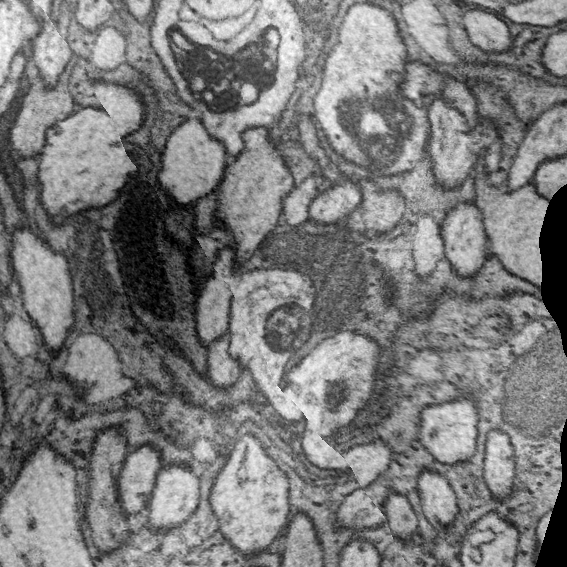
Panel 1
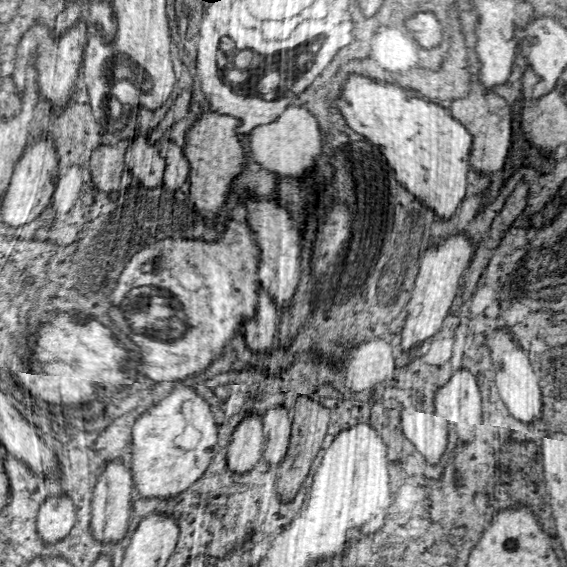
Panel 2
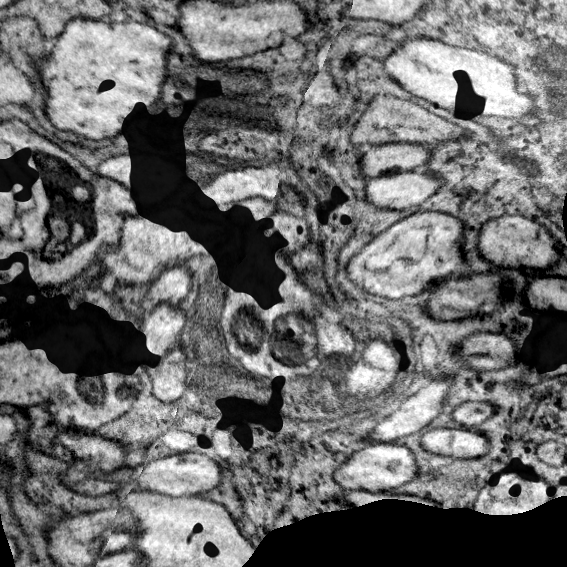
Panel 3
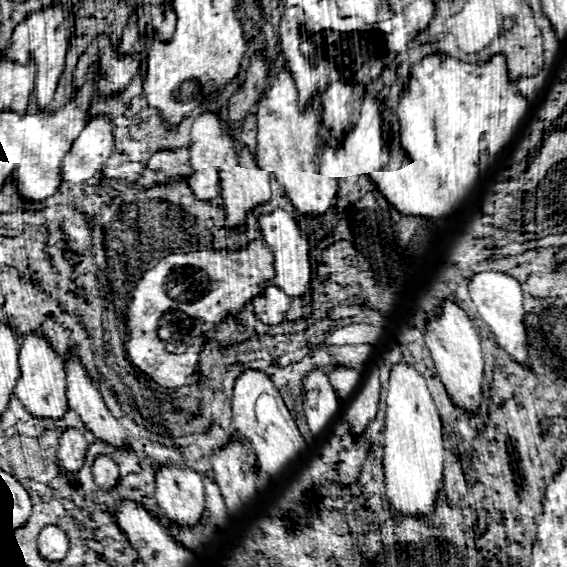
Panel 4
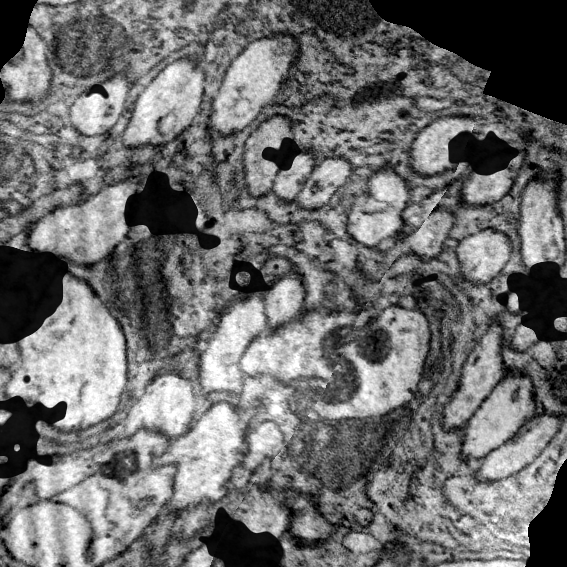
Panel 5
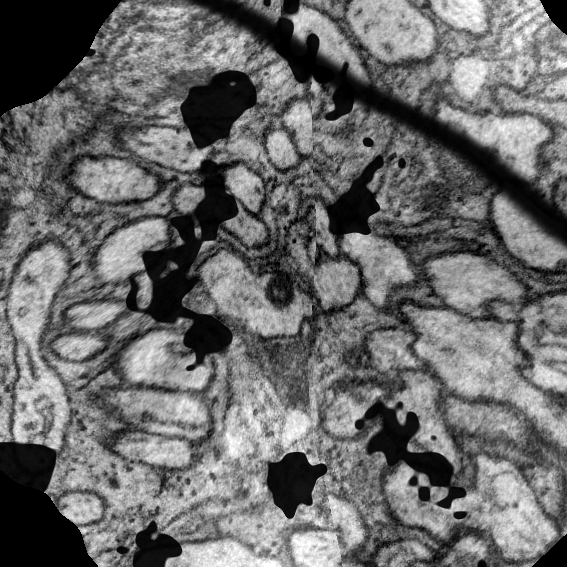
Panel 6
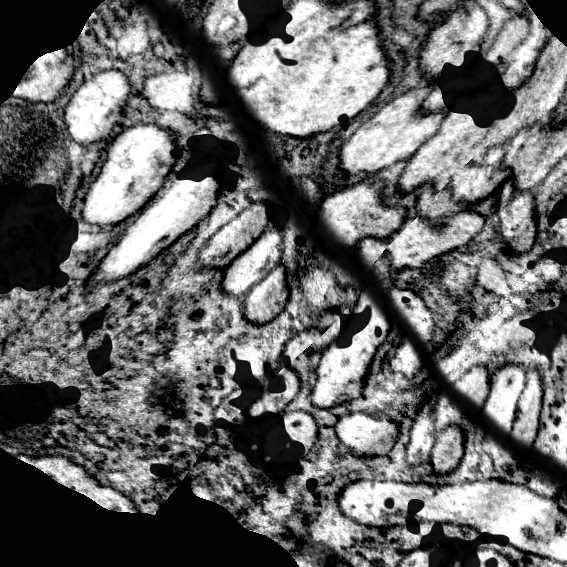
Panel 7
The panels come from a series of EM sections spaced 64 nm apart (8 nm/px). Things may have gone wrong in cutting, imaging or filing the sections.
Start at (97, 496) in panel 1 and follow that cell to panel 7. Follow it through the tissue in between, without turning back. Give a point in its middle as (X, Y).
(233, 238)

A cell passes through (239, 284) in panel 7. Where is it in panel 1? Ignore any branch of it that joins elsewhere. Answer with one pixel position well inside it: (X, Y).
(141, 468)

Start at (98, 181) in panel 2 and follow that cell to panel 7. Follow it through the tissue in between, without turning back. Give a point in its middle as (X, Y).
(517, 228)

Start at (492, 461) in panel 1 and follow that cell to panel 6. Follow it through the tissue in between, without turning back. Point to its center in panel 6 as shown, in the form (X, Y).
(138, 446)

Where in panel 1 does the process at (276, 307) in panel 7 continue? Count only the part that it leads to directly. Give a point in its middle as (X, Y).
(175, 496)

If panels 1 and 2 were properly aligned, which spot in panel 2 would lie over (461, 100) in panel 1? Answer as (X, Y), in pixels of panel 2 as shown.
(64, 31)

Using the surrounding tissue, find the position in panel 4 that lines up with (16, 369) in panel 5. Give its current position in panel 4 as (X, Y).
(512, 70)

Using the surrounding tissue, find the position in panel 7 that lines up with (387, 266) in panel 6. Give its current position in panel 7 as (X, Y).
(341, 217)

